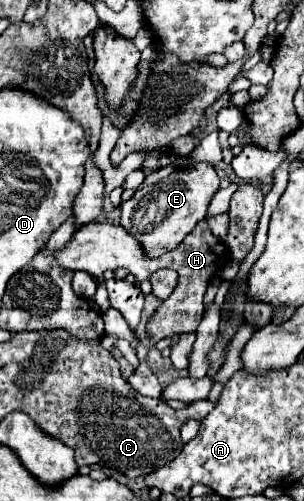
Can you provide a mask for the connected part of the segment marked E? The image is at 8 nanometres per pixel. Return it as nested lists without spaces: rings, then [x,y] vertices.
[[[195,163],[187,169],[179,169],[153,185],[141,187],[129,201],[121,203],[121,225],[143,245],[149,257],[161,257],[175,249],[193,227],[205,219],[207,207],[219,191],[219,183],[211,163]]]

